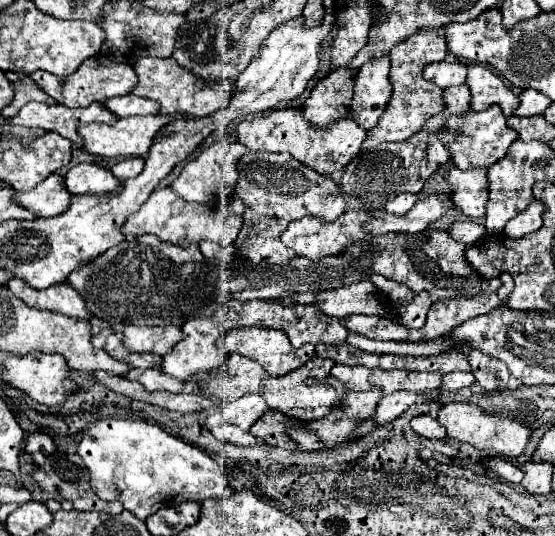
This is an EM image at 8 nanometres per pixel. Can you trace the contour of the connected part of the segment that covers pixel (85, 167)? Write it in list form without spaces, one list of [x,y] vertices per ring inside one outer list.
[[[80,163],[68,169],[68,173],[64,175],[64,187],[72,195],[102,195],[116,191],[116,187],[120,187],[120,181],[106,167],[100,167],[96,163]]]

